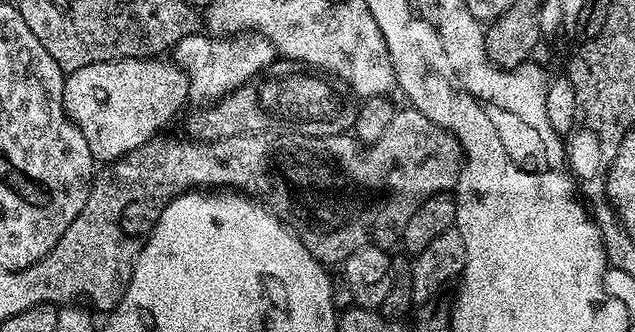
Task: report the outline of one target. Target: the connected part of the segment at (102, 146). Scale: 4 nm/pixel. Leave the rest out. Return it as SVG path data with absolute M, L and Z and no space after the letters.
M133 59L131 61L103 61L102 63L90 62L86 67L78 67L71 70L65 76L64 79L64 112L68 115L68 120L73 125L78 126L81 131L84 132L84 138L86 143L90 147L93 158L100 163L111 163L117 161L118 158L124 157L130 151L134 151L138 147L142 147L148 141L151 141L153 137L157 136L161 132L160 129L180 108L183 107L187 101L190 101L190 90L188 87L188 76L184 73L184 70L179 65L173 63L168 59Z

